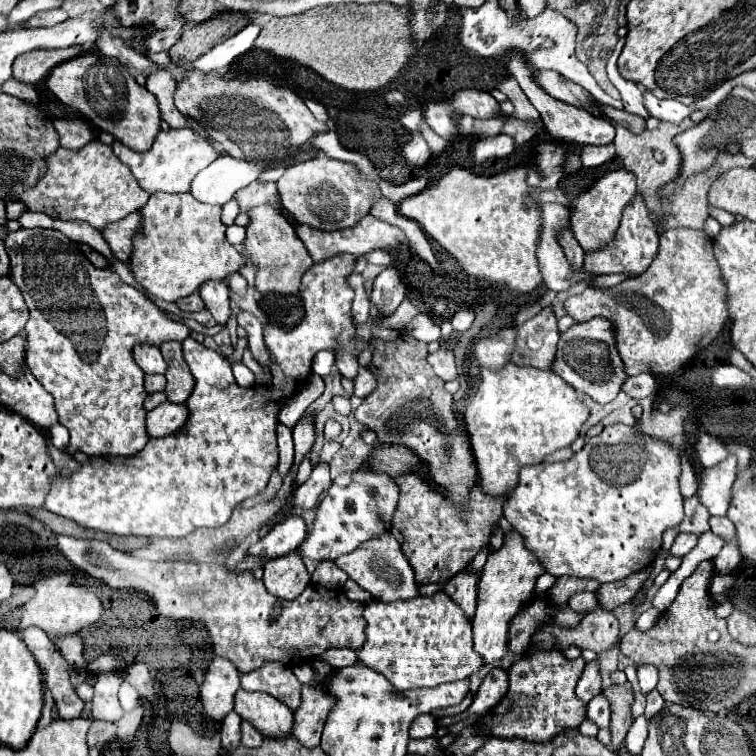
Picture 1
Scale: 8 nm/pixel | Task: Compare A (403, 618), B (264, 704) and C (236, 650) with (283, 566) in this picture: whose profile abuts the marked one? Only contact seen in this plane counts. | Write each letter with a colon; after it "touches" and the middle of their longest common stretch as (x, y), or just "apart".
A: apart
B: apart
C: touches (282, 599)

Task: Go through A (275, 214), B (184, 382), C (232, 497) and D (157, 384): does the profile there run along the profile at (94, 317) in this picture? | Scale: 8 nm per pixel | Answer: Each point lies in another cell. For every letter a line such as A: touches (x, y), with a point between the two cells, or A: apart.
A: apart
B: touches (171, 340)
C: touches (132, 454)
D: touches (144, 385)

